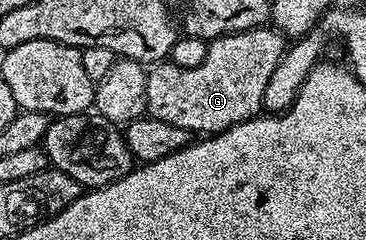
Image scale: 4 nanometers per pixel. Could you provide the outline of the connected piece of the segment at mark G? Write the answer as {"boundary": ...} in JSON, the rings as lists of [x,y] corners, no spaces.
{"boundary":[[[265,25],[211,40],[208,44],[206,61],[202,61],[202,65],[194,65],[194,69],[182,69],[171,61],[161,61],[147,72],[145,81],[147,114],[170,125],[182,125],[182,129],[193,133],[225,131],[242,121],[257,118],[263,108],[266,85],[269,84],[270,77],[273,76],[274,69],[277,68],[285,50],[285,36],[275,27]]]}

